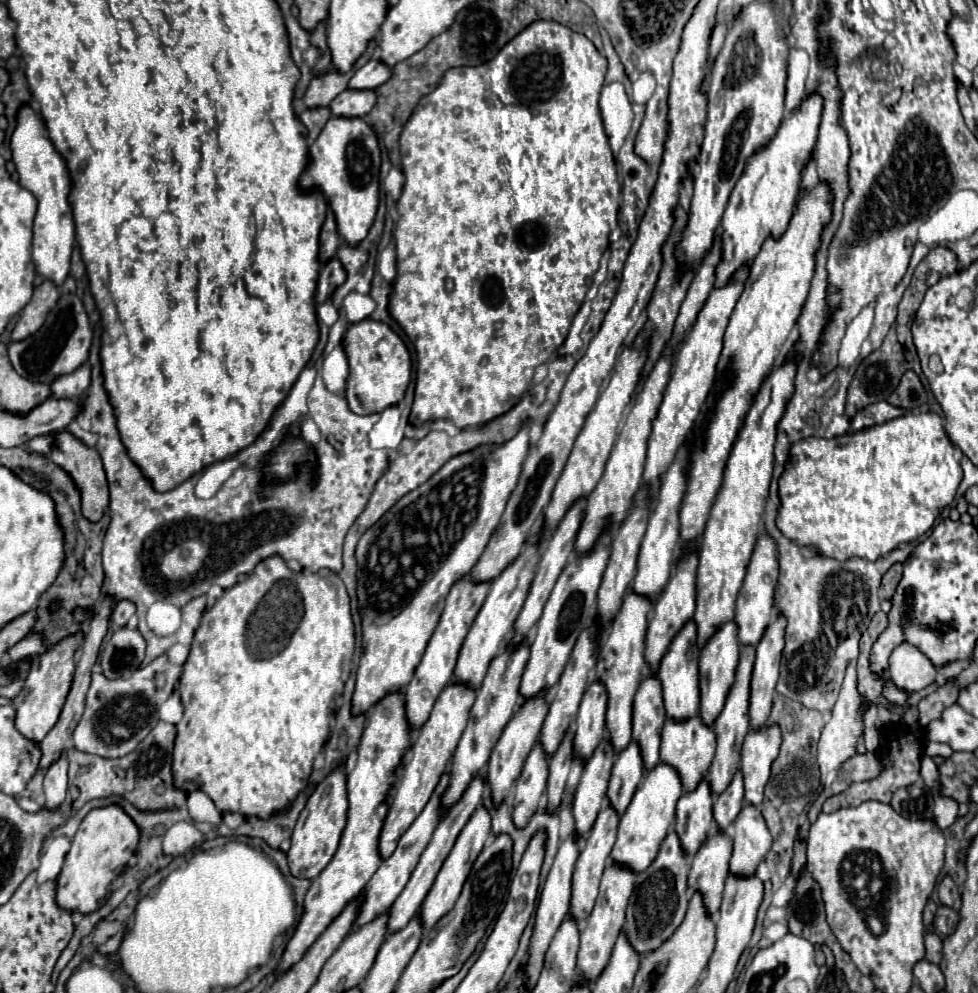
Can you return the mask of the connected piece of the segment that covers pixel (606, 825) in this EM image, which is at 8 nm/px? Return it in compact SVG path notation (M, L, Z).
M609 804L605 810L599 812L593 828L589 830L589 836L585 836L585 842L583 842L583 848L581 848L581 854L577 858L577 866L575 866L575 872L573 872L571 914L577 920L585 920L593 910L593 904L595 904L595 898L597 898L597 892L599 892L599 880L601 880L601 874L607 866L607 860L609 860L609 854L613 850L615 838L617 838L617 826L619 826L619 812Z

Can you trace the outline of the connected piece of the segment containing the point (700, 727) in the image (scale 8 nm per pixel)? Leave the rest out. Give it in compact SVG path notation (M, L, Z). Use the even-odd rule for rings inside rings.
M693 716L687 720L667 718L661 734L661 760L665 760L665 764L673 764L673 768L681 772L685 790L693 790L707 776L709 764L715 754L715 744L717 738L713 726L707 726L701 716Z

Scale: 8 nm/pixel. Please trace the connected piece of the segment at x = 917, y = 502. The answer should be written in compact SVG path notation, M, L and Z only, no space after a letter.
M907 412L855 434L831 440L807 438L793 444L789 462L779 480L781 508L777 528L793 542L817 548L821 556L835 560L859 556L875 562L899 544L917 540L931 530L941 510L953 502L957 484L961 484L961 464L943 430L943 420L935 412Z

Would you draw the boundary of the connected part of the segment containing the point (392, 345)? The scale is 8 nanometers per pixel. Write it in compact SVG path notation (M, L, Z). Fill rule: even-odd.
M361 320L349 326L343 338L343 350L349 362L345 398L355 414L383 412L387 406L403 400L411 380L411 358L399 334L379 320Z

